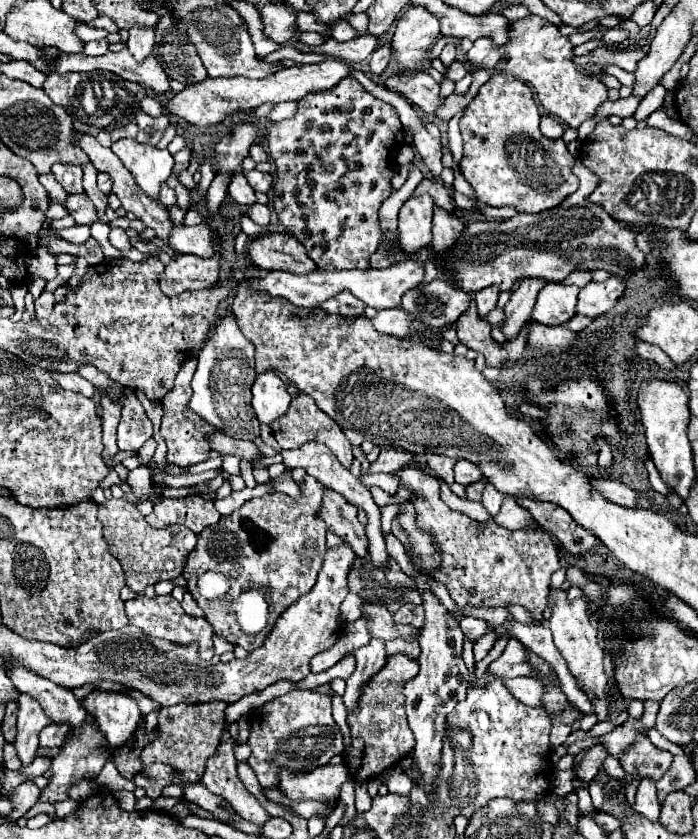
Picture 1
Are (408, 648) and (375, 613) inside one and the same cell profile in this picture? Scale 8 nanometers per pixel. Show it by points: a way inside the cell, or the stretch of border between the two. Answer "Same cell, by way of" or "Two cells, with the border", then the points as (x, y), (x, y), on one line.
Two cells, with the border (385, 642), (397, 638), (404, 638), (407, 640), (414, 639)

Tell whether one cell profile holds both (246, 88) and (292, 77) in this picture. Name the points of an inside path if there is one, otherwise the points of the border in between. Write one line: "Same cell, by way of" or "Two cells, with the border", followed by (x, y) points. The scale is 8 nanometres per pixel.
Same cell, by way of (269, 90)

